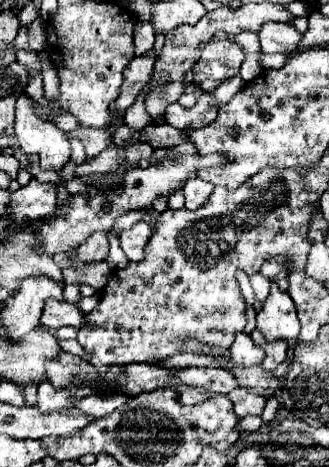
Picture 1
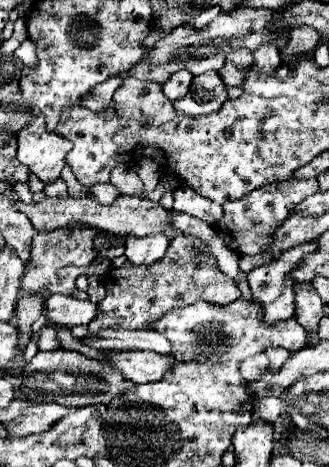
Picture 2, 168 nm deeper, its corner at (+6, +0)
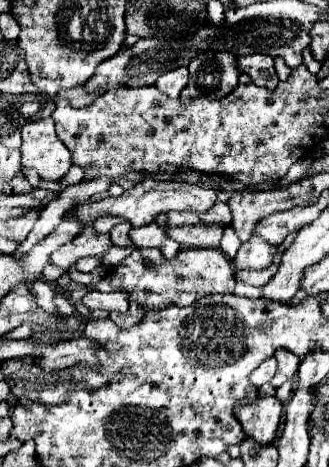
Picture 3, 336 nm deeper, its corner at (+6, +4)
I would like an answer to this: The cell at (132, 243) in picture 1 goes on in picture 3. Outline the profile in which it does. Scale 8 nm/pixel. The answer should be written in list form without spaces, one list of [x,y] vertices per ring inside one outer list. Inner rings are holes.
[[[155,222],[141,228],[133,228],[129,236],[137,248],[157,248],[165,258],[173,258],[179,252],[179,244],[169,238],[167,230],[157,226]]]

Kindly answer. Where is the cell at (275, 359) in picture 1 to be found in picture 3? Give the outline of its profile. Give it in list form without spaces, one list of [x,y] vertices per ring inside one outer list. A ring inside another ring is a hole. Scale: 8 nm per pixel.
[[[283,348],[275,352],[275,358],[277,358],[279,366],[277,366],[277,374],[273,376],[271,384],[273,384],[275,388],[279,388],[283,382],[291,380],[291,378],[297,374],[297,368],[299,368],[299,358],[297,358],[295,354],[291,354],[289,350],[283,350]]]

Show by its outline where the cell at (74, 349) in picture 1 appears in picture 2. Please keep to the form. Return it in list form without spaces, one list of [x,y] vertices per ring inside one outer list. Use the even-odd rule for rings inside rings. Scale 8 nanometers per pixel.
[[[43,326],[43,328],[41,328],[39,348],[41,348],[41,350],[55,350],[55,348],[59,348],[59,338],[57,338],[57,330],[55,330],[53,326]]]

